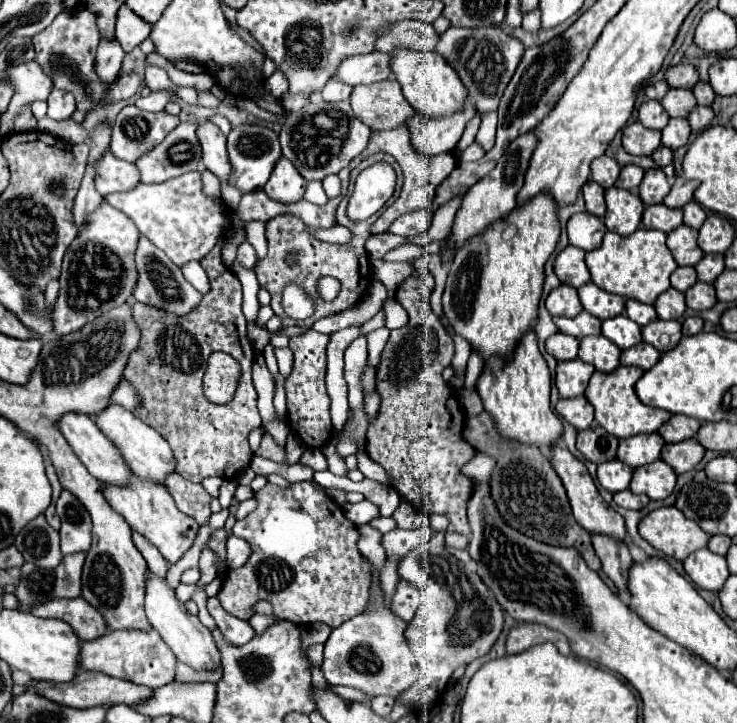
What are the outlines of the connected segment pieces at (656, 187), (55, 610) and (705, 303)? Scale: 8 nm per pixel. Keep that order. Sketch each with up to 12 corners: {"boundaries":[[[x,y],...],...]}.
{"boundaries":[[[648,169],[638,193],[644,205],[662,203],[670,183],[662,169]],[[54,599],[30,609],[66,621],[82,641],[106,633],[102,615],[76,599]],[[696,283],[686,293],[694,311],[712,309],[718,299],[708,283]]]}

